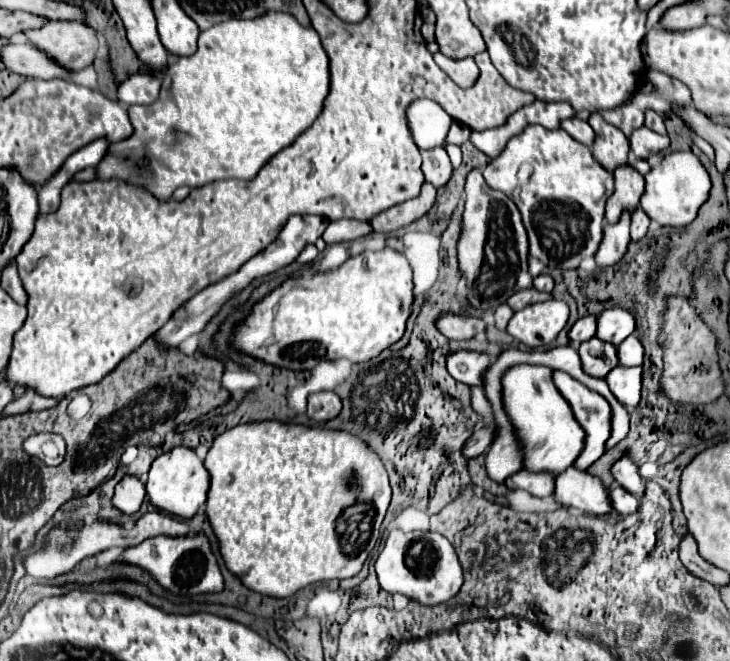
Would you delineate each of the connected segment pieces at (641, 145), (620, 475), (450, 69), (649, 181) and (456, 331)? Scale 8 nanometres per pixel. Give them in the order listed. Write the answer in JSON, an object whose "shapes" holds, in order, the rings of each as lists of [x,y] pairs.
{"shapes":[[[[646,126],[634,130],[628,140],[630,140],[632,152],[642,160],[646,160],[646,156],[650,156],[654,152],[662,152],[662,150],[666,150],[670,146],[670,138],[668,136],[660,136],[660,134],[652,132]]],[[[620,458],[614,466],[612,466],[612,474],[616,478],[616,482],[626,488],[630,494],[634,496],[642,496],[644,494],[644,482],[642,476],[638,474],[638,466],[630,460],[630,458]]],[[[436,52],[434,54],[434,62],[460,86],[460,88],[470,88],[476,78],[478,78],[478,66],[474,62],[474,58],[464,58],[464,60],[452,60],[446,58],[444,54]]],[[[670,152],[646,176],[646,192],[640,200],[642,210],[660,226],[688,226],[698,208],[708,200],[710,176],[692,152]]],[[[446,314],[442,316],[438,322],[438,330],[448,338],[448,340],[470,340],[478,334],[486,330],[484,320],[476,320],[470,316],[454,316],[454,314]]]]}

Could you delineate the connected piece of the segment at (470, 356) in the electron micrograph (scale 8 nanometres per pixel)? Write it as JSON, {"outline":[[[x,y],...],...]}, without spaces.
{"outline":[[[464,350],[450,354],[446,360],[450,376],[466,386],[484,386],[484,374],[490,364],[490,356]]]}

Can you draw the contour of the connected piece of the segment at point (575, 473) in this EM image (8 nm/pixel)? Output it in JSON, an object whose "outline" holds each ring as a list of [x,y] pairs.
{"outline":[[[568,468],[556,476],[554,500],[562,506],[590,512],[592,516],[606,516],[612,512],[610,496],[602,480],[576,468]]]}

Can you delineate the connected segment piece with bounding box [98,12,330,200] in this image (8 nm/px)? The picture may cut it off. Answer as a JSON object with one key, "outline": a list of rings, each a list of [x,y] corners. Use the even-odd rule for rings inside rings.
{"outline":[[[272,12],[262,18],[252,18],[252,20],[230,20],[230,22],[220,22],[218,26],[208,28],[206,32],[200,32],[198,36],[198,50],[192,56],[184,58],[174,58],[168,64],[168,70],[164,72],[162,78],[162,88],[160,88],[160,98],[150,104],[150,106],[130,106],[130,122],[134,126],[134,134],[122,142],[116,142],[110,146],[106,158],[98,164],[98,178],[108,180],[108,178],[124,178],[128,182],[136,182],[138,186],[146,186],[156,198],[160,200],[170,200],[172,192],[178,186],[204,186],[214,180],[228,180],[228,178],[238,178],[238,180],[252,180],[260,168],[282,148],[290,146],[306,128],[312,126],[312,122],[318,118],[324,106],[324,98],[328,96],[330,90],[330,70],[328,70],[328,56],[320,44],[320,36],[314,28],[306,28],[298,24],[298,20],[292,14],[286,12]]]}

